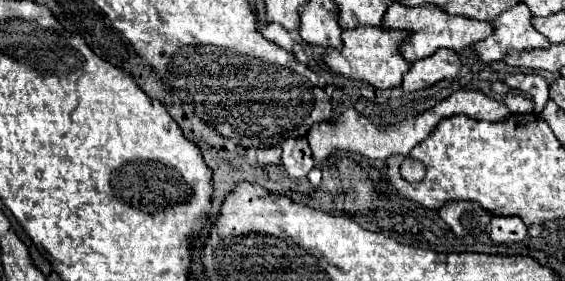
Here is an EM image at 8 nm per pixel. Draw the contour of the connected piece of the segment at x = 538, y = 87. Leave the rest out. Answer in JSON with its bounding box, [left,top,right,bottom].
[503,74,549,115]

